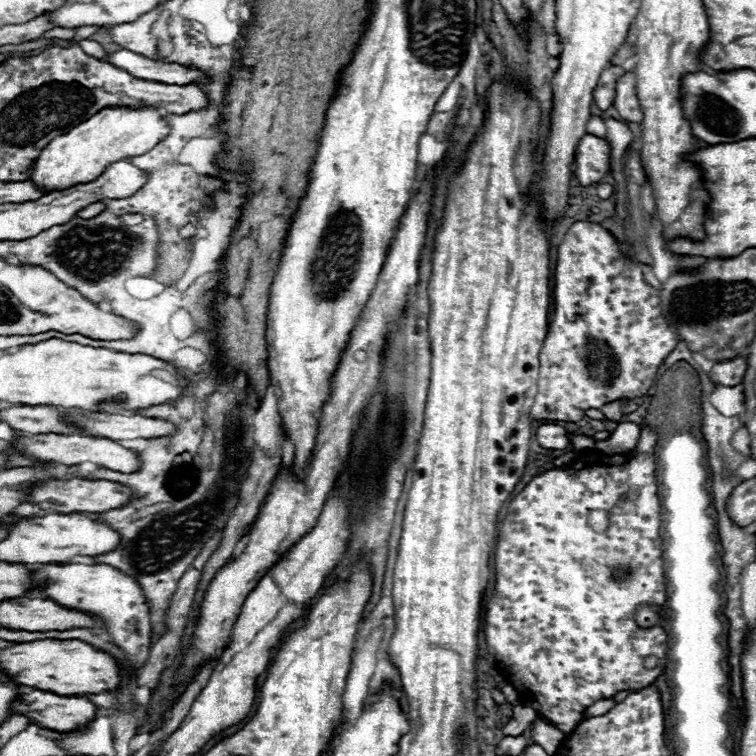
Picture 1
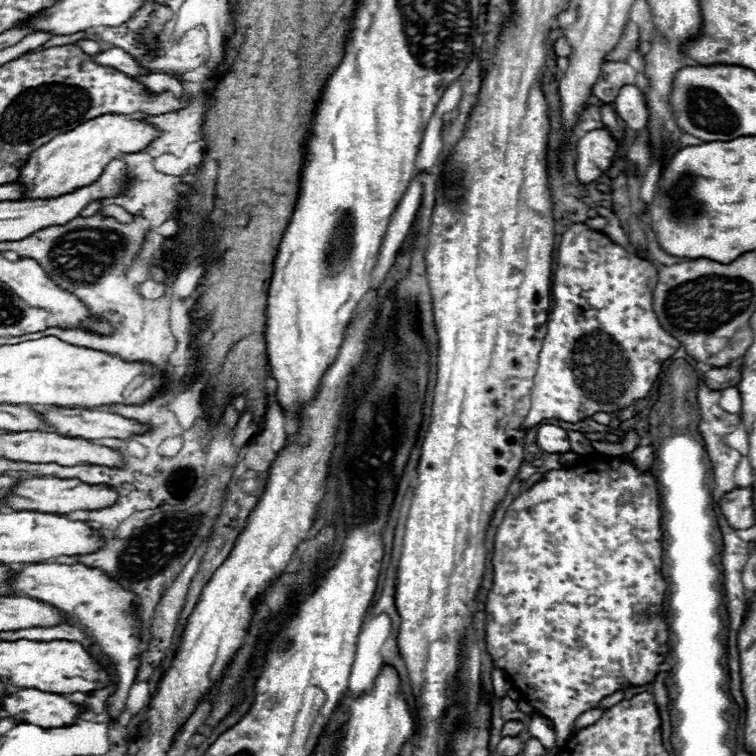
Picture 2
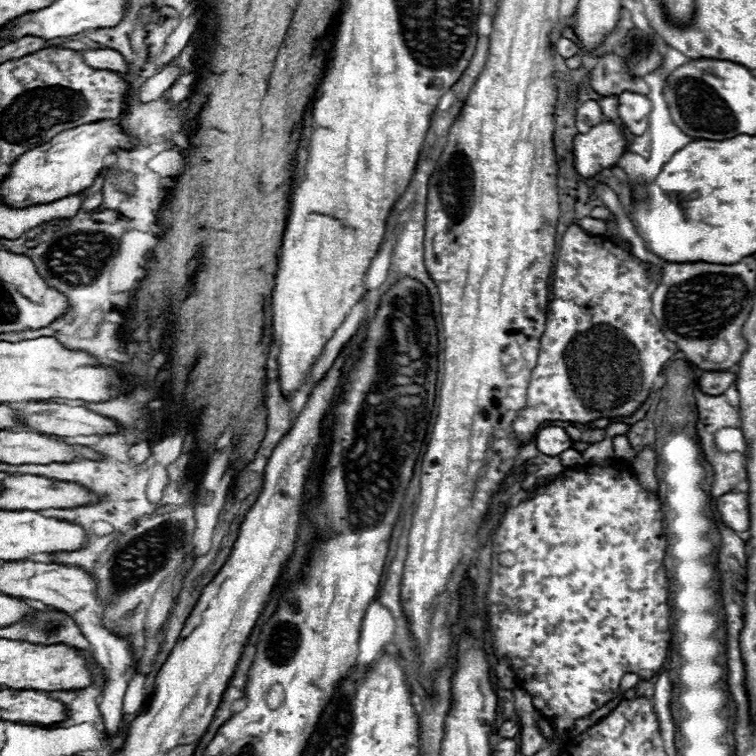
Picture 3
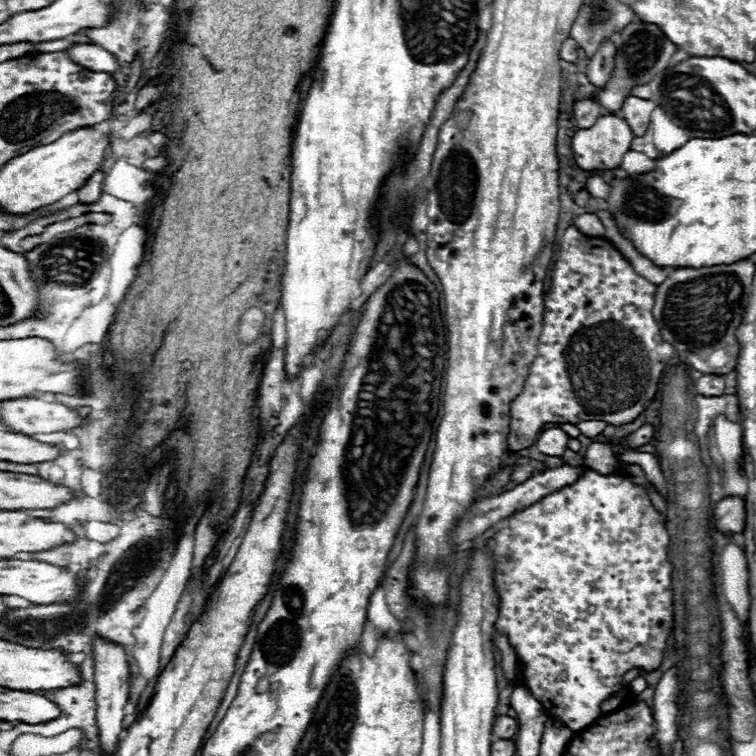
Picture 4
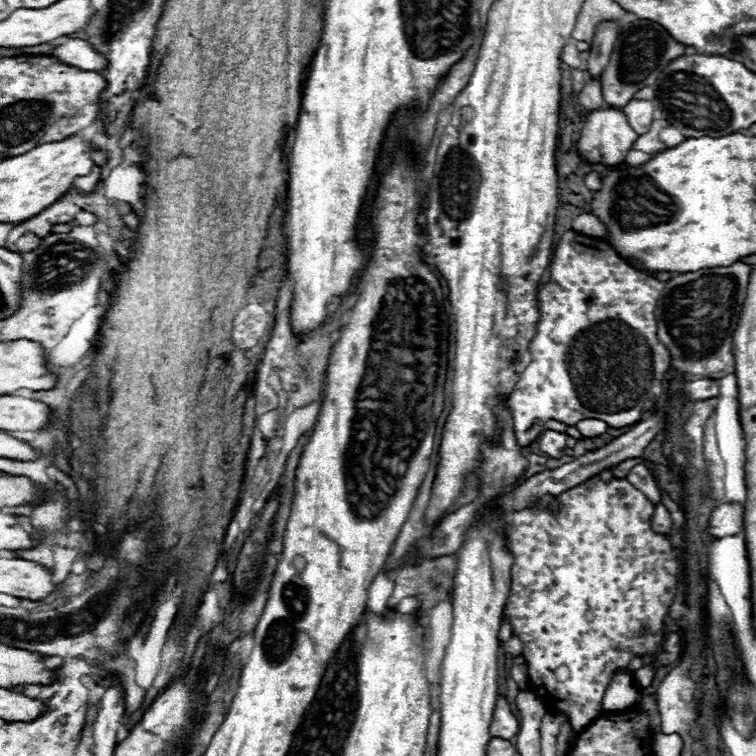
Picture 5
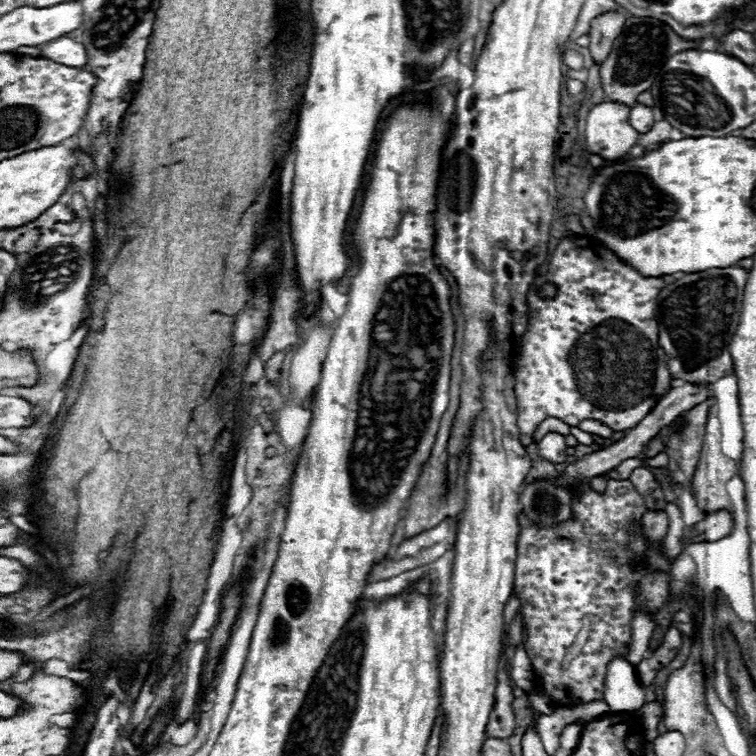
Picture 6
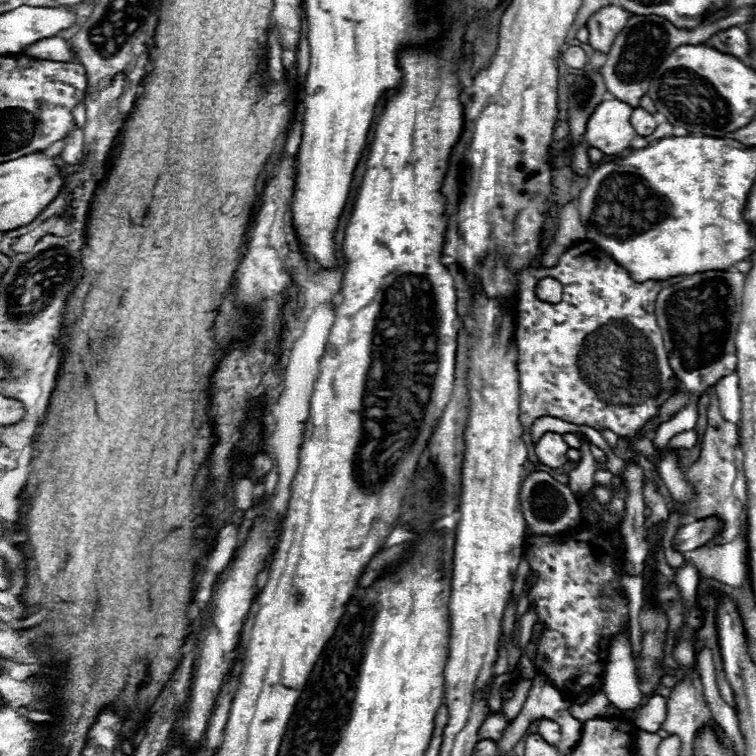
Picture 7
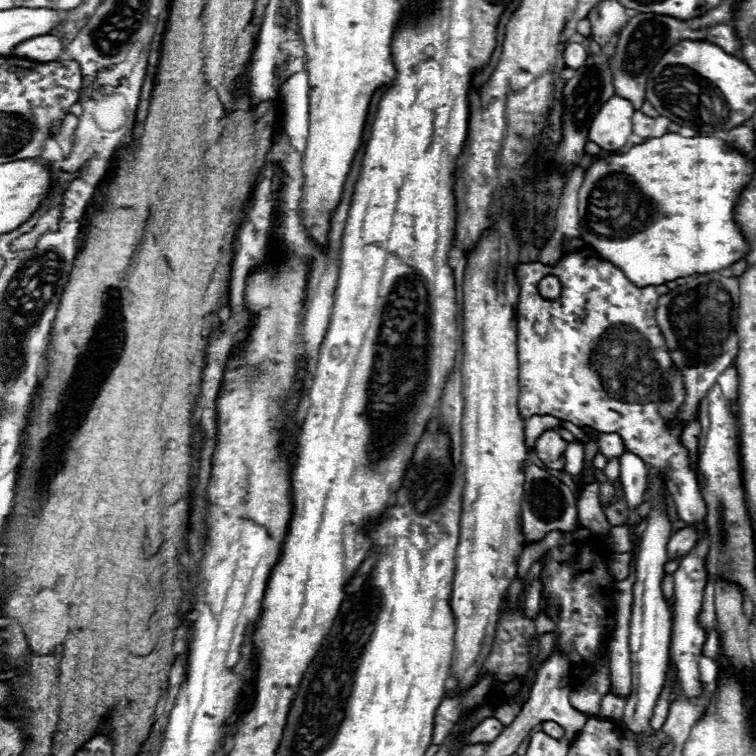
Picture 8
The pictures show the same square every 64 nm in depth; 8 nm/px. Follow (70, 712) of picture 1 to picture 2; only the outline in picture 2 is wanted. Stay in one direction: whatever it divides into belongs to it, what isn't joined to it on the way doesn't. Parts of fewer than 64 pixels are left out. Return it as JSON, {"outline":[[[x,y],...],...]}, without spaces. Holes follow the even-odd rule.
{"outline":[[[20,690],[4,698],[6,716],[16,720],[30,720],[30,724],[42,724],[42,728],[62,728],[62,724],[76,724],[82,714],[80,704],[68,702],[60,694],[42,690]]]}

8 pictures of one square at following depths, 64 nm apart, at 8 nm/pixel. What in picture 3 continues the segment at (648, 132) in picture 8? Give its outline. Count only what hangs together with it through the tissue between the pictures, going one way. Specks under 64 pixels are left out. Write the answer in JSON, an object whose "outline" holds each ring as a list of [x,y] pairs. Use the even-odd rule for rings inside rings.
{"outline":[[[622,92],[618,96],[620,120],[626,124],[626,128],[632,134],[640,136],[640,134],[646,132],[650,112],[652,112],[652,104],[650,104],[650,100],[646,96],[636,94],[636,92]]]}

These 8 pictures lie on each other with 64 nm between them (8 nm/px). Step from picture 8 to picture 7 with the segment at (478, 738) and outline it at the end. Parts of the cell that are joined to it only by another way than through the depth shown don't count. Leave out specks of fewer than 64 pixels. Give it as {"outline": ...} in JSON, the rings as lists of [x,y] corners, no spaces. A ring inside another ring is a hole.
{"outline":[[[492,712],[492,714],[486,718],[486,722],[482,724],[482,728],[480,728],[480,738],[500,740],[508,726],[510,726],[510,722],[504,718],[502,712]]]}

